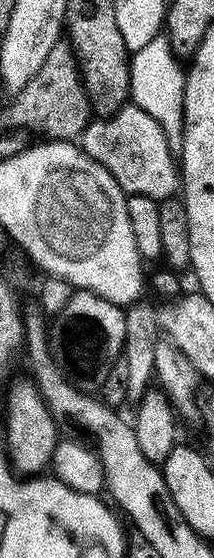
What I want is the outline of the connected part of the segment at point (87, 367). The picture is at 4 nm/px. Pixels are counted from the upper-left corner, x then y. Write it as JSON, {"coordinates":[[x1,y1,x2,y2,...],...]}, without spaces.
{"coordinates":[[91,290,73,291,67,306,53,315,48,326,54,361,72,385,87,392,101,391,111,366,122,357,125,323,123,307,104,300,104,296,93,294]]}

